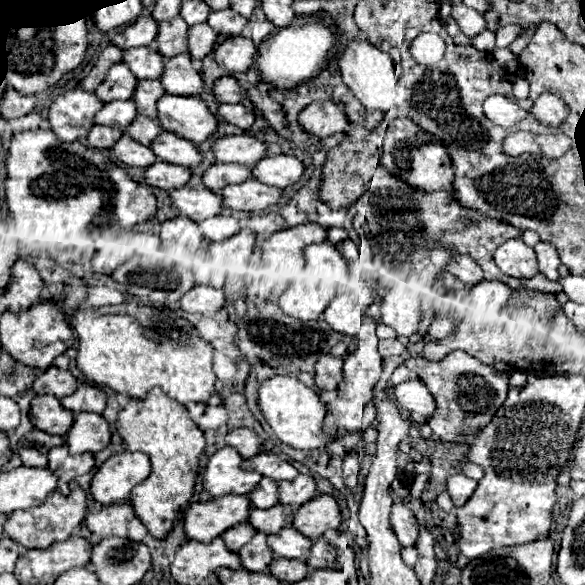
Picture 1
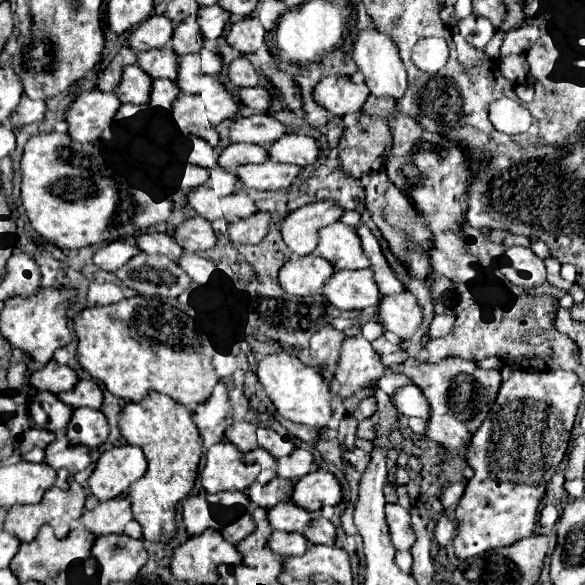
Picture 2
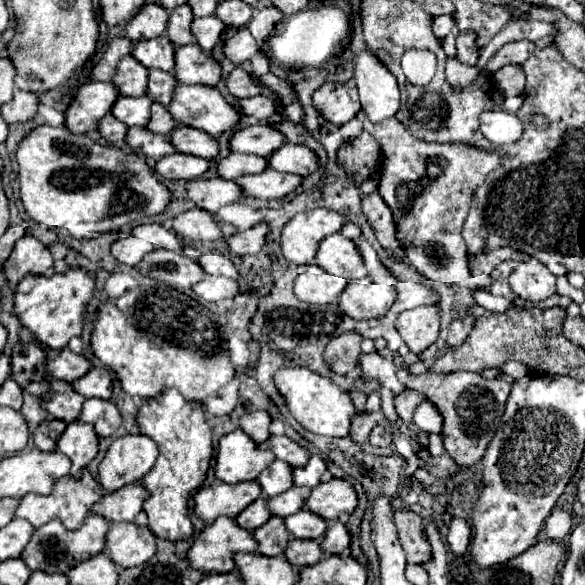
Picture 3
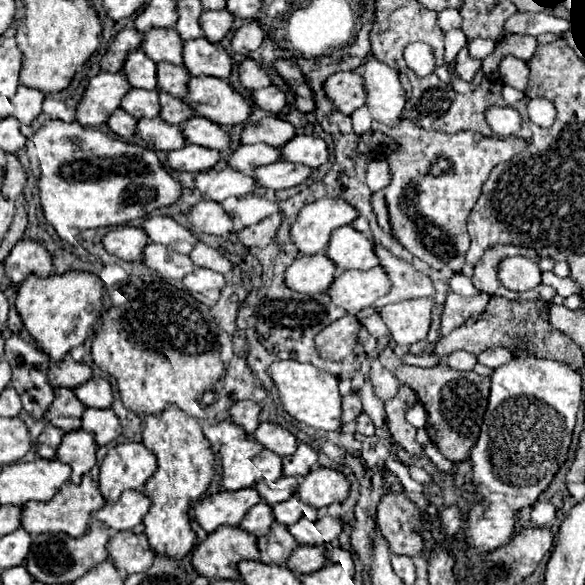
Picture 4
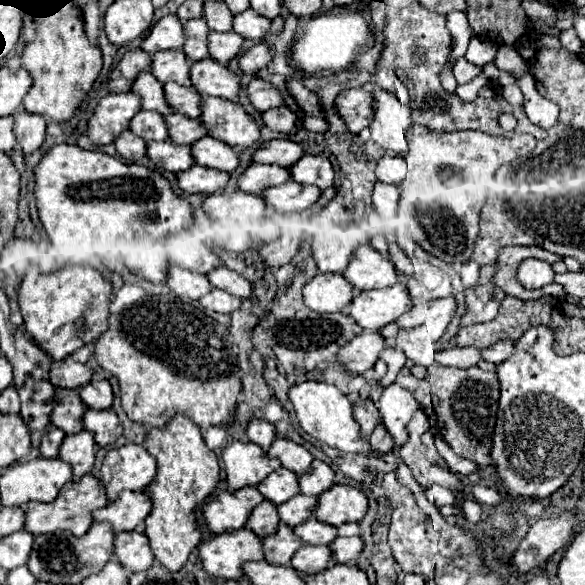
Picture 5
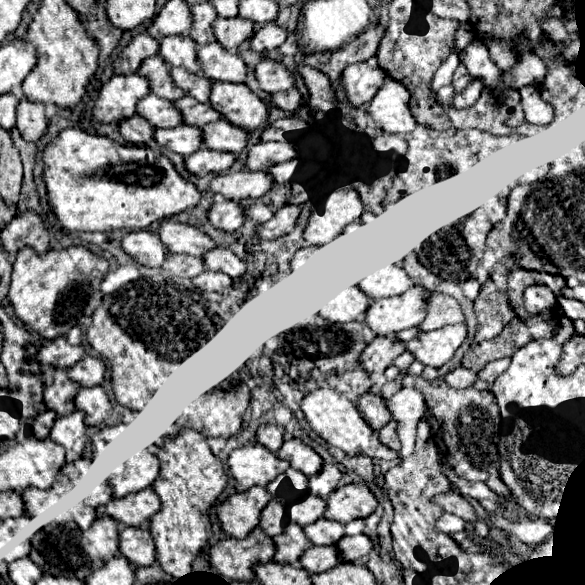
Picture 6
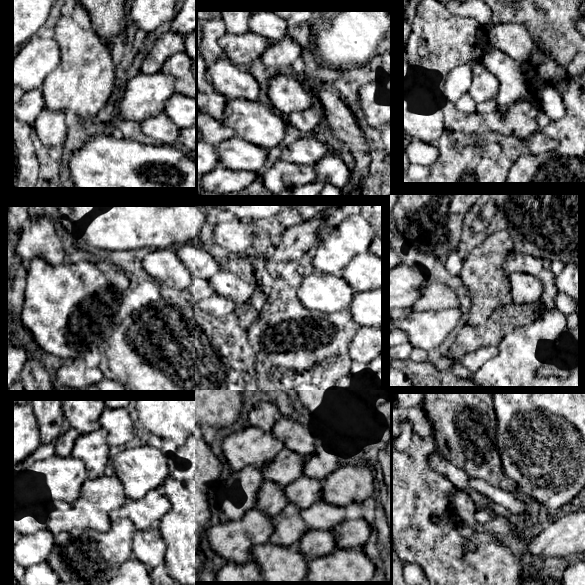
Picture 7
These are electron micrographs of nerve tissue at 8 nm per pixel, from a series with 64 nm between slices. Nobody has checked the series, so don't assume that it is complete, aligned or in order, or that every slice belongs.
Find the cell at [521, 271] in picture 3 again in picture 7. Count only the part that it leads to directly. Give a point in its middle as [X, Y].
[526, 289]

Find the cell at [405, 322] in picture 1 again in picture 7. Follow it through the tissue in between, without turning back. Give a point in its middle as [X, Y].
[427, 329]

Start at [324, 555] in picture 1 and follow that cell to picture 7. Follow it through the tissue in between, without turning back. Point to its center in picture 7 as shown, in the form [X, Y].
[351, 533]

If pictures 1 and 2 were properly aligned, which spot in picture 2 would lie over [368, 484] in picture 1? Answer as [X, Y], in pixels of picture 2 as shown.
[359, 484]

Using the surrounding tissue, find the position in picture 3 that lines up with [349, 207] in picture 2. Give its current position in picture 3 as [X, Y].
[341, 217]

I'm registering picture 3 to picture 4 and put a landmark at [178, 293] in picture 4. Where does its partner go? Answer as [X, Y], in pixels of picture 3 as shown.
[193, 302]

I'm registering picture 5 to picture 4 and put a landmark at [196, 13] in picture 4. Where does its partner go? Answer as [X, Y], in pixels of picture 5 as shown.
[197, 34]

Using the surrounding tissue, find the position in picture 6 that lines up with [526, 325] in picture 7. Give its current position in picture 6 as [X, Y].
[539, 335]

